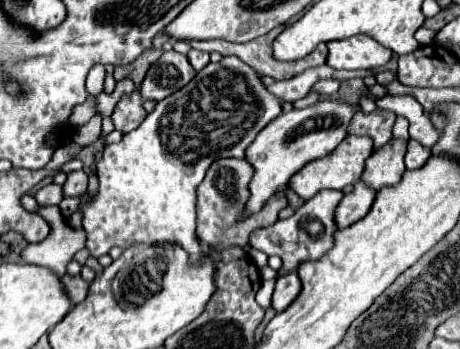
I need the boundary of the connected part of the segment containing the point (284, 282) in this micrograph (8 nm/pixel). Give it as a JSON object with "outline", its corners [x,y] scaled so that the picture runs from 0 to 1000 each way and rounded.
{"outline":[[[643,782],[617,788],[600,805],[600,828],[591,845],[591,885],[613,891],[635,857],[652,840],[652,799],[643,799]]]}

